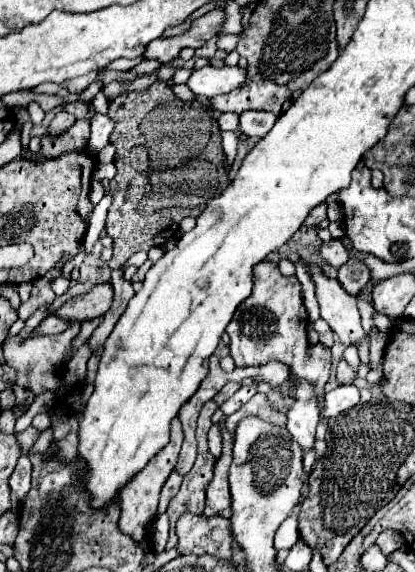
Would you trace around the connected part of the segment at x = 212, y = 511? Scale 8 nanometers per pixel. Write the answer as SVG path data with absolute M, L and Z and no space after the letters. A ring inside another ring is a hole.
M221 425L221 437L223 437L223 453L221 453L219 461L215 463L215 475L211 479L211 485L207 487L207 505L203 511L205 517L215 517L231 505L227 475L229 475L229 465L231 465L233 435L225 429L225 425Z

